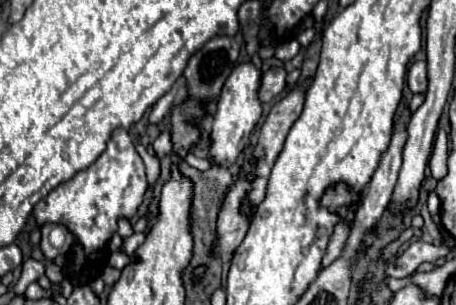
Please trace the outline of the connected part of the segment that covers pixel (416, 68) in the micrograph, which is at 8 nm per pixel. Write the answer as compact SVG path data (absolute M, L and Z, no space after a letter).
M416 61L412 63L410 71L408 71L408 85L412 93L424 93L428 87L426 81L426 63L424 61Z

